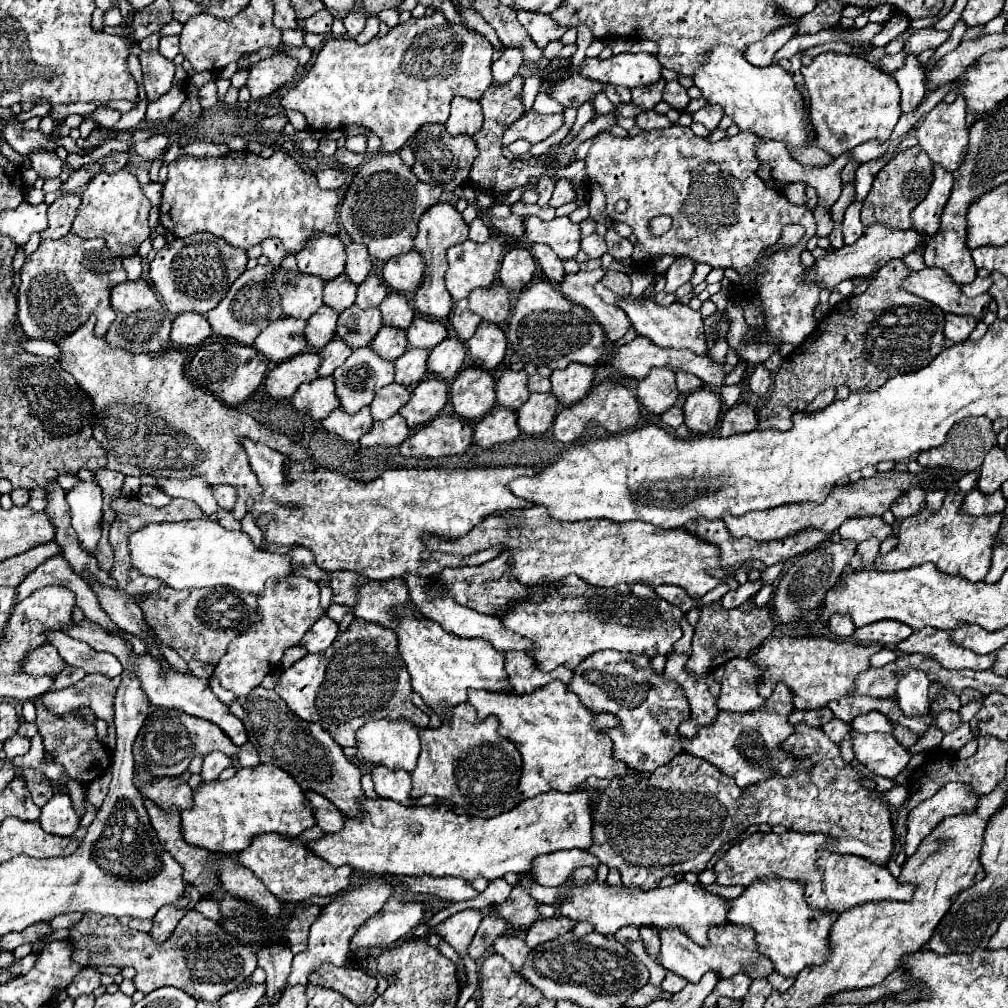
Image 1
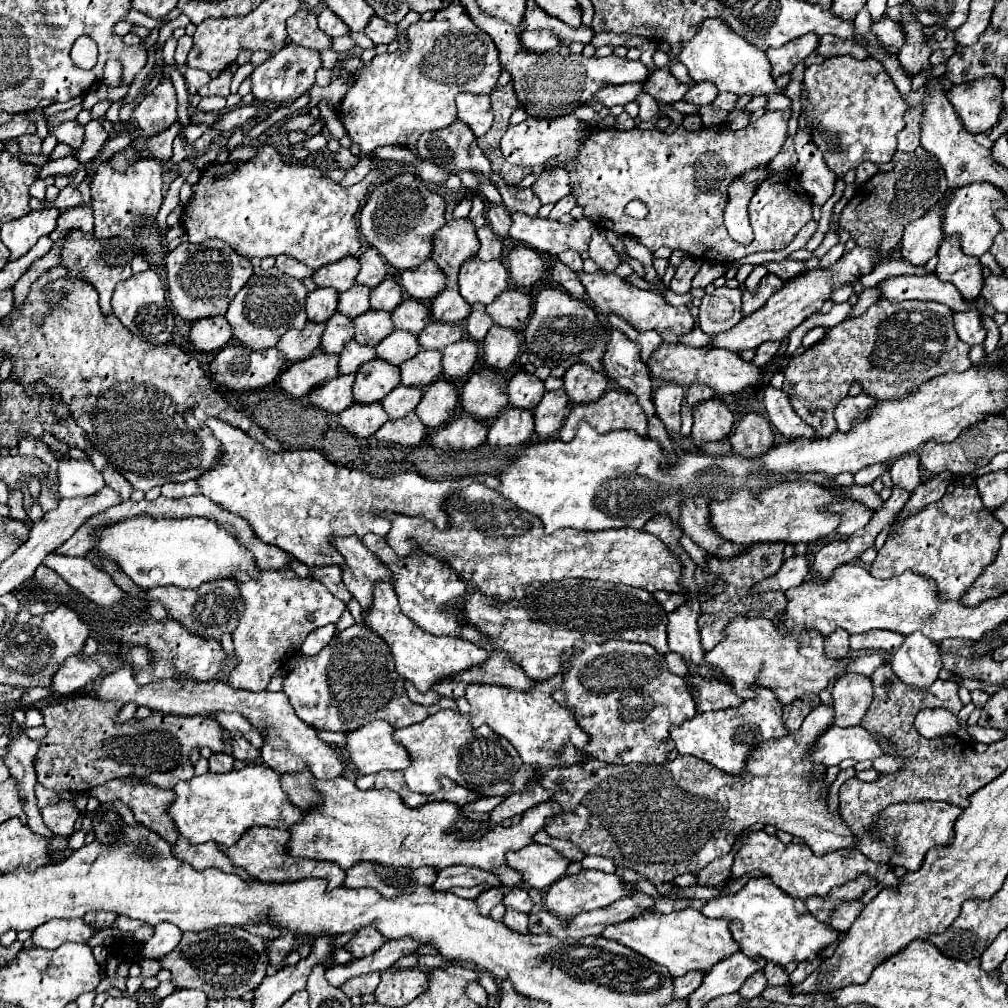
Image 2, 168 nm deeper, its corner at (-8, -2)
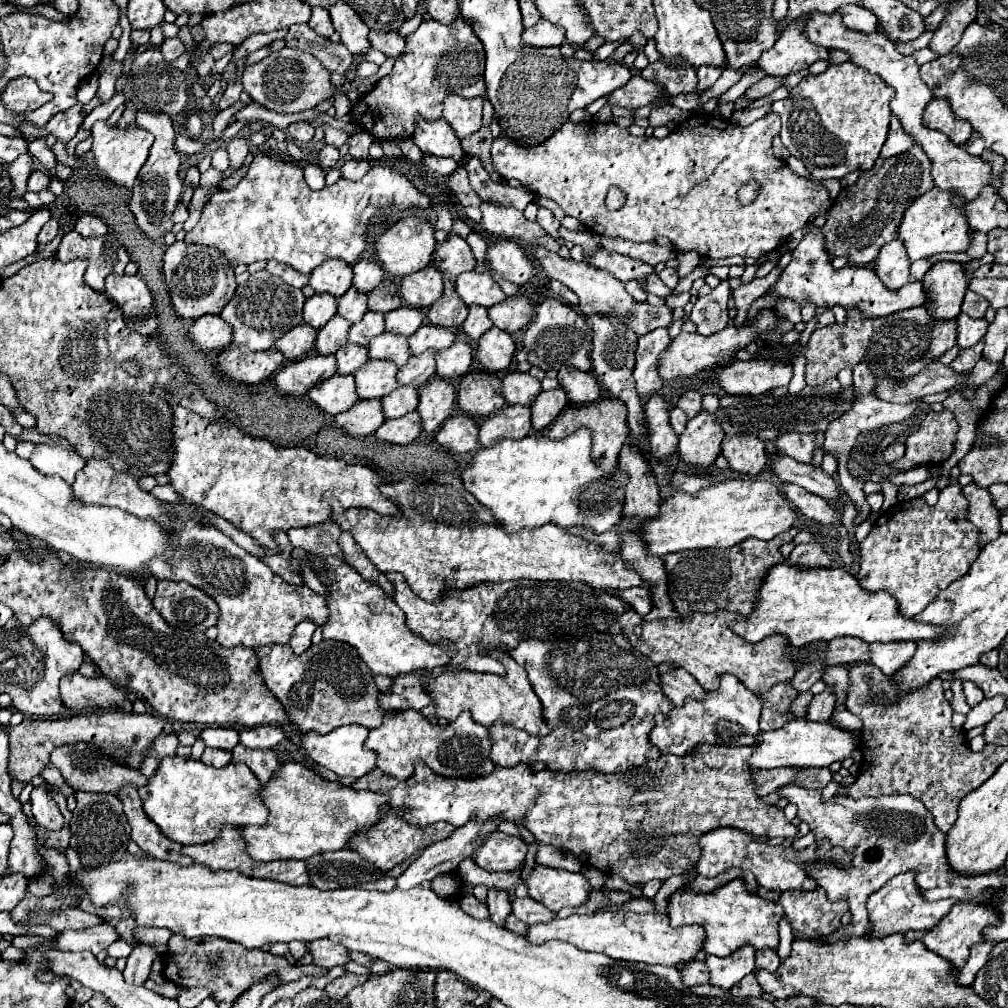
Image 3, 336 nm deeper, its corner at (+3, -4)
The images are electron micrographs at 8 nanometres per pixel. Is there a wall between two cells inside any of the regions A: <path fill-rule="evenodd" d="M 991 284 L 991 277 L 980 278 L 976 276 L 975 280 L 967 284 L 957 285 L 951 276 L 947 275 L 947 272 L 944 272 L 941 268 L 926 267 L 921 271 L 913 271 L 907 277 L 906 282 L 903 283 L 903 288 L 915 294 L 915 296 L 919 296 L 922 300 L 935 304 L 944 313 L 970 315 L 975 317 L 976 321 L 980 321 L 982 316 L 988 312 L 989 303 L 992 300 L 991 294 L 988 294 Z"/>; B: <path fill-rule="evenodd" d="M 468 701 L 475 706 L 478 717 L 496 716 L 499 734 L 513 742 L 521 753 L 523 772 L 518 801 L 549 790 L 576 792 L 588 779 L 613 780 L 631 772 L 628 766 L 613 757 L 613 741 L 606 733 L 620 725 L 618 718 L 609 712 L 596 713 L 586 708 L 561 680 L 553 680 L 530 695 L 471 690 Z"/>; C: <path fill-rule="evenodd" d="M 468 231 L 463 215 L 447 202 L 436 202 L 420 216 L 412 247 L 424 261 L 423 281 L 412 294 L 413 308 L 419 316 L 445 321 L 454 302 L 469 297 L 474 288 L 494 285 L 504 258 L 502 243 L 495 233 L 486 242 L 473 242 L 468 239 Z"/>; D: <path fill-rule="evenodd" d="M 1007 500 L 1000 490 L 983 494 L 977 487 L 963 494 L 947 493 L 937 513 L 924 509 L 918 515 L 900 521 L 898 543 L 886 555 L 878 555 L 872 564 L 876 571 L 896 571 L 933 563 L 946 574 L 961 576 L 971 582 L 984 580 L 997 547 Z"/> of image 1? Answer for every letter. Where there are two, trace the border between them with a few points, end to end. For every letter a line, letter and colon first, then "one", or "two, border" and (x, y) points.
A: two, border (960, 285), (959, 289), (967, 296), (974, 297), (980, 293), (987, 293)
B: one
C: two, border (468, 239), (455, 243), (445, 253), (447, 268), (443, 277), (444, 284), (454, 301)
D: two, border (964, 494), (959, 509), (961, 512), (973, 515), (999, 511), (1002, 513)

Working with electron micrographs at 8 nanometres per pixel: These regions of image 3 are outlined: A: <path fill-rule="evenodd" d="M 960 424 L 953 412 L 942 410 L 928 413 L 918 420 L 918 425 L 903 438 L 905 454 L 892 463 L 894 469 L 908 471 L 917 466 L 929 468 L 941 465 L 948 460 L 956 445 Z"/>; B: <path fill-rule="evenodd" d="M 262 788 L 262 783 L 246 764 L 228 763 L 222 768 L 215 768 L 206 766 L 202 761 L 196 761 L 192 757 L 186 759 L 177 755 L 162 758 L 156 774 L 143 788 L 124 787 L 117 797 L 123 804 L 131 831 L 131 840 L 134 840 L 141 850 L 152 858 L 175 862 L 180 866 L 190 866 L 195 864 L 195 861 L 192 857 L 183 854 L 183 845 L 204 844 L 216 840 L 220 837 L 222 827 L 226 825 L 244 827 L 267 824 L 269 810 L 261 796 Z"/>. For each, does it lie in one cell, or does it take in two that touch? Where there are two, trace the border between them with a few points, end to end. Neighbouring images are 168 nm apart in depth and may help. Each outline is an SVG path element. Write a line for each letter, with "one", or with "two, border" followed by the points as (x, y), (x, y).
A: one
B: two, border (138, 789), (137, 794), (146, 815), (170, 839), (183, 844)

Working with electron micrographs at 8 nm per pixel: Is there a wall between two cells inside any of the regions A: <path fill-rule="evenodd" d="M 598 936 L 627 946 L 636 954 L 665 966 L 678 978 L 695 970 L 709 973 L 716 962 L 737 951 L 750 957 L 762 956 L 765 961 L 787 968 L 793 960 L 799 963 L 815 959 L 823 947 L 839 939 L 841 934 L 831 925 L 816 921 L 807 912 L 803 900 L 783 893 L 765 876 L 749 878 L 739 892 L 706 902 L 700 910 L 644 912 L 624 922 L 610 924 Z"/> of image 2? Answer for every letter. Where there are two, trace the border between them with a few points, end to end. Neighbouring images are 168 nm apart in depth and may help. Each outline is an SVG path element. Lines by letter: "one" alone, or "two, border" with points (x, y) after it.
A: two, border (700, 910), (701, 913), (708, 917), (722, 918), (727, 923), (728, 930), (739, 950)

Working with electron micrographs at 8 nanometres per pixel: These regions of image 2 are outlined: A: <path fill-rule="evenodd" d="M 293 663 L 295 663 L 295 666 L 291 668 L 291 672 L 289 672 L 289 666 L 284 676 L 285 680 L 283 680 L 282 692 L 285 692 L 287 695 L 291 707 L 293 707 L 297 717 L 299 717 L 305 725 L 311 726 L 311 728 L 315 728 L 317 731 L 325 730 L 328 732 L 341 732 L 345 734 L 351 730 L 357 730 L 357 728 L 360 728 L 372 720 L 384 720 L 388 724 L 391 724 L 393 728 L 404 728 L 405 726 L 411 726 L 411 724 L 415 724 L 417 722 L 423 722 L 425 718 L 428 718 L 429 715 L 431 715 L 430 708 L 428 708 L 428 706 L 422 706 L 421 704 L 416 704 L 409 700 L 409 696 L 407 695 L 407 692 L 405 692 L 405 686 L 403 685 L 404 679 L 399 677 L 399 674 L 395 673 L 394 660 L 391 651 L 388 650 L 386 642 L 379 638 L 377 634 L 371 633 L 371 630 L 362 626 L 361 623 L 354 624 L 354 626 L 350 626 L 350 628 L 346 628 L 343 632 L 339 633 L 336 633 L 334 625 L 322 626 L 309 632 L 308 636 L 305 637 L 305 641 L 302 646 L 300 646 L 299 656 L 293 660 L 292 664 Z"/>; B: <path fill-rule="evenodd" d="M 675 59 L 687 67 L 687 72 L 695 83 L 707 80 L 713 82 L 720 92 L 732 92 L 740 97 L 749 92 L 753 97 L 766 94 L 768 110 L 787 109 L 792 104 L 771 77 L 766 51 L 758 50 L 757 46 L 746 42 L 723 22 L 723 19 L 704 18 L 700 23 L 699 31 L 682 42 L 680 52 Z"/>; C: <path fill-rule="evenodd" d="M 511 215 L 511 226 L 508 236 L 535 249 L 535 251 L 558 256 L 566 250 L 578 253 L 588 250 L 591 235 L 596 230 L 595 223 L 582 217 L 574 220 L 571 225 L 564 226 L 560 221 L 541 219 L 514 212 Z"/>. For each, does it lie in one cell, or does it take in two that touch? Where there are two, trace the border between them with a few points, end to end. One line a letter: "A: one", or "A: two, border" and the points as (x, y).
A: two, border (336, 633), (314, 655), (300, 654)
B: one
C: one

